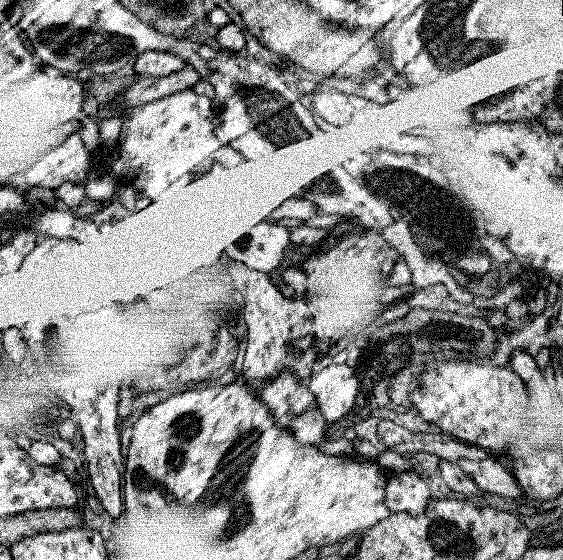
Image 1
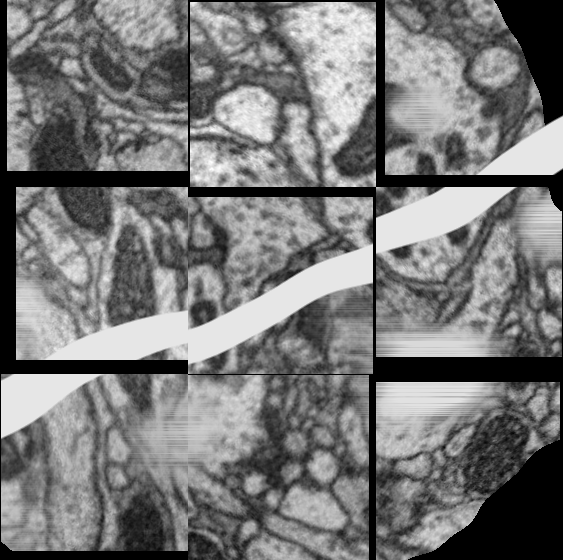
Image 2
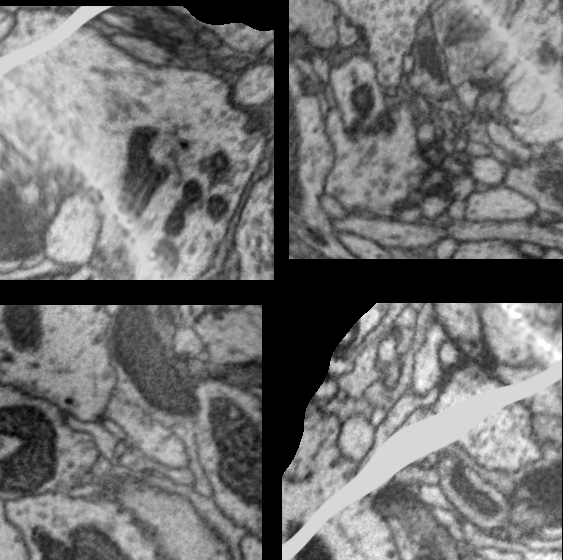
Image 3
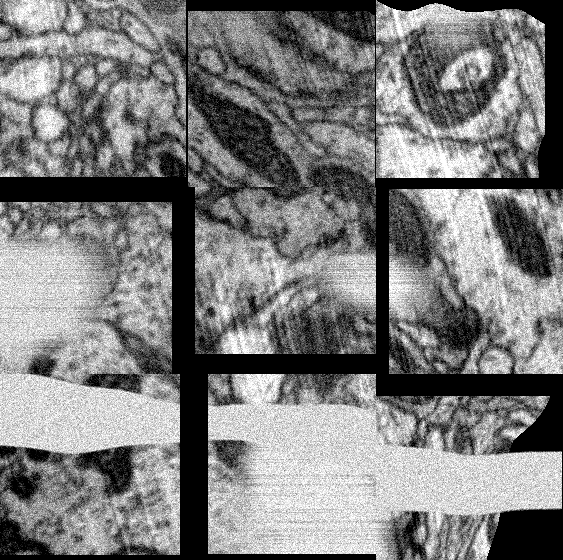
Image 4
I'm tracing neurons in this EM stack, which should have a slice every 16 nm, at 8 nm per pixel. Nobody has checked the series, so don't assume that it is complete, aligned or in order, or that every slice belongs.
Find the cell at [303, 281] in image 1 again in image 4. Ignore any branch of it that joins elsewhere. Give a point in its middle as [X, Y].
[223, 210]

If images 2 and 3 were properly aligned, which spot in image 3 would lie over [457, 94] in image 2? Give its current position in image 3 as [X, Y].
[220, 118]

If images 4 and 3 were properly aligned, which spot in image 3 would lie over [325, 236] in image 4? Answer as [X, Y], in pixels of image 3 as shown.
[215, 317]

